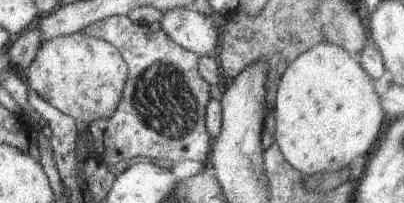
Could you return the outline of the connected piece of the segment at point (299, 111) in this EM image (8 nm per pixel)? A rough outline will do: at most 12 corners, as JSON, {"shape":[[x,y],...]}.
{"shape":[[334,44],[278,80],[275,144],[302,175],[365,158],[386,118]]}

